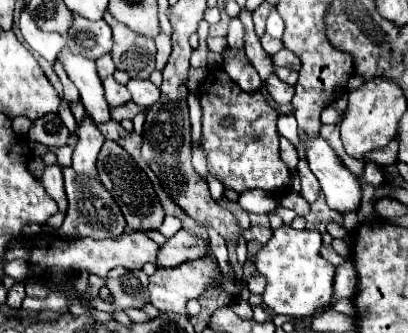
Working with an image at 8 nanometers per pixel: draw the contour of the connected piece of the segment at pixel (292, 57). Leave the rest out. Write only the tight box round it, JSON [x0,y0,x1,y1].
[272,48,300,70]

